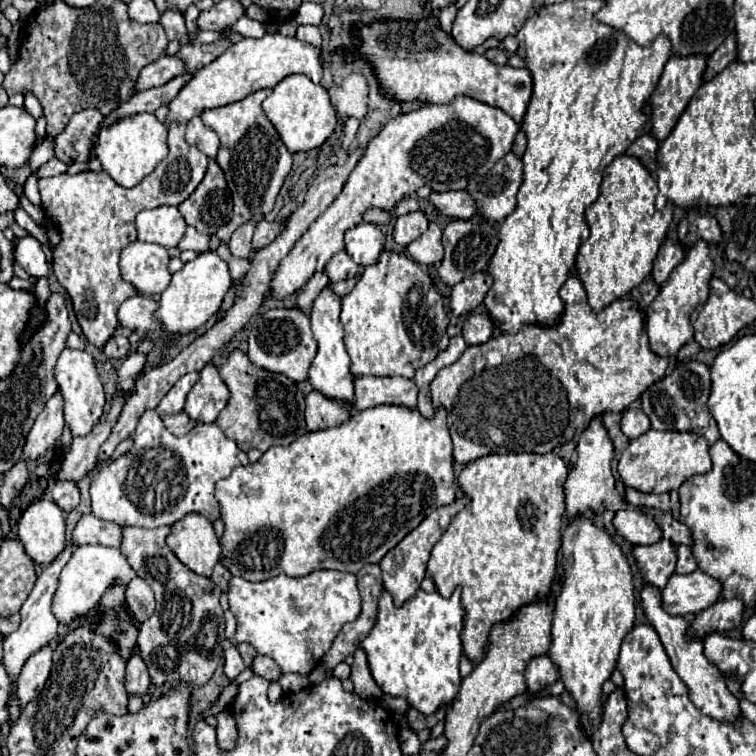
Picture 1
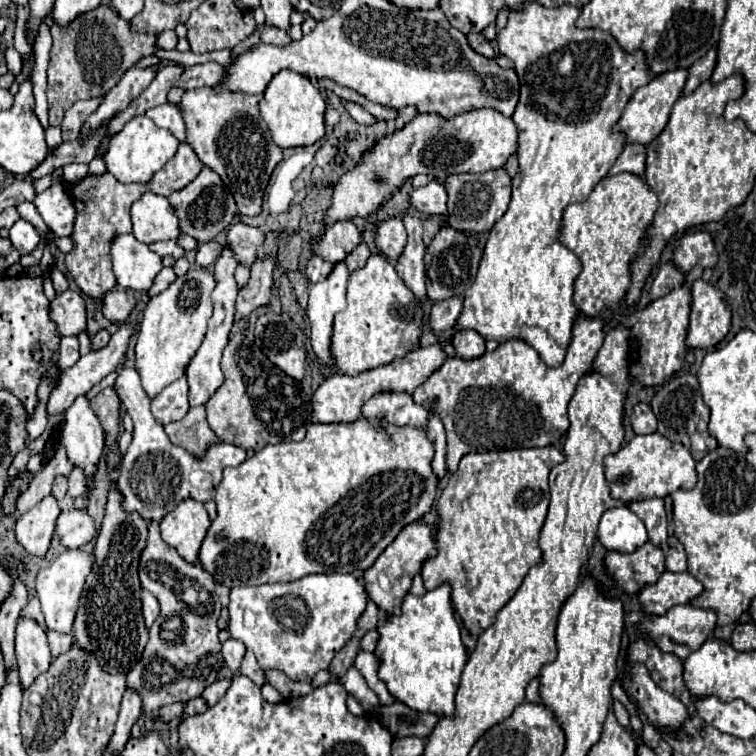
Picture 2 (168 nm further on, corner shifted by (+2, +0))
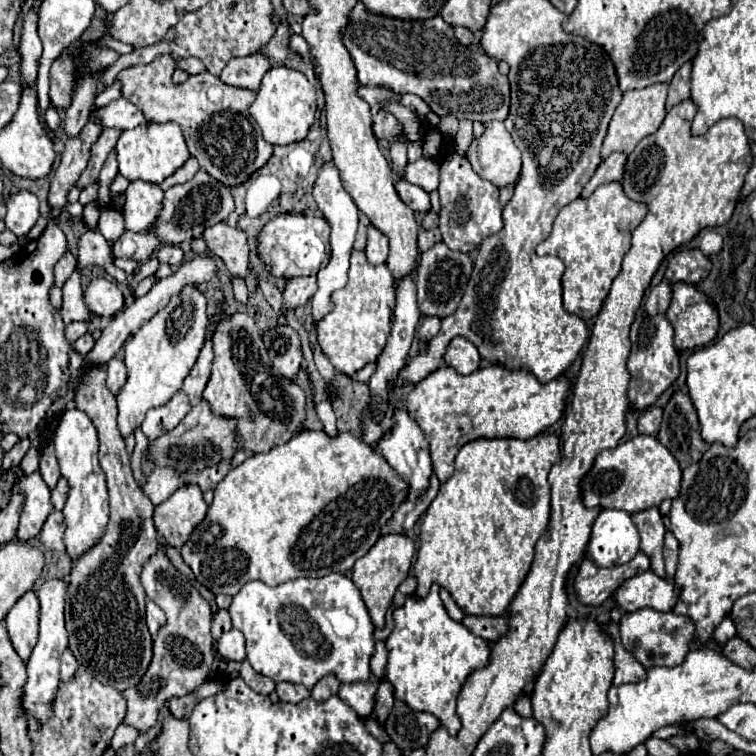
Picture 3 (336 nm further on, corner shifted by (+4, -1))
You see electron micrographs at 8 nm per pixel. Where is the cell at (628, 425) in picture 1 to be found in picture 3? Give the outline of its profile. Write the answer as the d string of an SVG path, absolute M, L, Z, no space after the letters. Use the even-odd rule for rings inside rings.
M657 406L647 408L647 410L639 416L639 434L657 436L659 424L661 424L661 416L663 416L663 410L661 410L661 408L657 408Z

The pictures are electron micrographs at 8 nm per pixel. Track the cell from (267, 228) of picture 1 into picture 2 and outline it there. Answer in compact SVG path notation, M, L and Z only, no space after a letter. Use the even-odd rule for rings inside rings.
M245 223L231 225L227 231L227 245L237 253L237 261L249 267L255 261L257 249L265 243L265 233L259 227L251 227Z

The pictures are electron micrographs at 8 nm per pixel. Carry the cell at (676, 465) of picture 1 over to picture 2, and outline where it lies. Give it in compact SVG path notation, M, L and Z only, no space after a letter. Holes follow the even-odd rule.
M659 433L637 435L615 455L605 457L605 479L611 495L629 503L649 497L665 497L677 489L693 489L697 483L695 465L697 463L685 445L673 443Z

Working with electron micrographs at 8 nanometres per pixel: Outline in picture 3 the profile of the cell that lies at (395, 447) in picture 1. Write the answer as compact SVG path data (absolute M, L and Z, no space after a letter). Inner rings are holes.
M303 430L299 434L295 434L289 442L281 444L281 446L273 446L269 452L261 452L261 454L253 454L249 456L243 464L239 464L237 468L229 470L229 474L217 484L215 488L215 498L209 506L209 512L205 516L205 520L201 524L195 526L193 534L189 536L189 540L181 546L181 558L185 564L189 564L189 568L193 570L195 578L199 584L203 584L205 588L209 588L213 594L237 594L247 582L251 580L261 580L269 586L277 586L295 578L321 578L327 576L331 572L345 572L351 570L353 564L379 540L379 528L393 516L393 512L397 510L397 506L401 502L405 502L407 496L407 482L403 482L395 470L391 470L391 466L387 466L387 460L377 454L371 446L367 446L361 438L345 432L339 434L337 438L329 438L325 432L311 432L311 430Z

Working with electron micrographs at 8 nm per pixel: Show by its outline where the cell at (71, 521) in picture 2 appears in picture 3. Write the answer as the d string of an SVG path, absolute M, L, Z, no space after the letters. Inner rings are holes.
M53 510L47 516L47 520L39 532L39 540L49 550L65 550L65 546L63 546L63 514L61 512Z

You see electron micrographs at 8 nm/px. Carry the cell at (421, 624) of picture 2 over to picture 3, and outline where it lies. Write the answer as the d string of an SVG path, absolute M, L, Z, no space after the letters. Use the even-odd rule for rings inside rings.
M439 584L431 586L427 598L407 598L407 602L395 610L395 630L387 638L389 662L385 678L395 686L395 698L411 706L415 712L429 712L447 728L451 736L457 736L461 720L457 716L457 696L465 678L479 668L487 666L487 650L491 658L491 642L473 636L461 622L449 618L441 598Z

